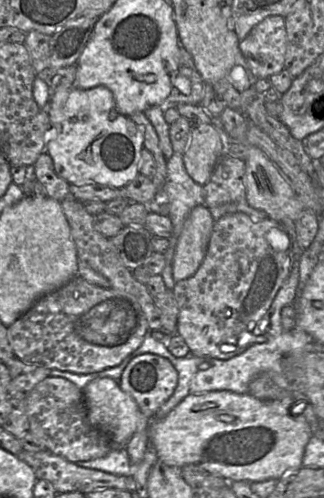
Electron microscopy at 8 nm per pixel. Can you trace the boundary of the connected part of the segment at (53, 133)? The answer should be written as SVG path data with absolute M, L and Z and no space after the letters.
M105 86L91 89L72 87L55 90L47 108L50 129L47 134L46 152L53 160L55 173L70 185L97 183L121 189L139 174L144 135L140 127L128 116L117 114L112 92Z

